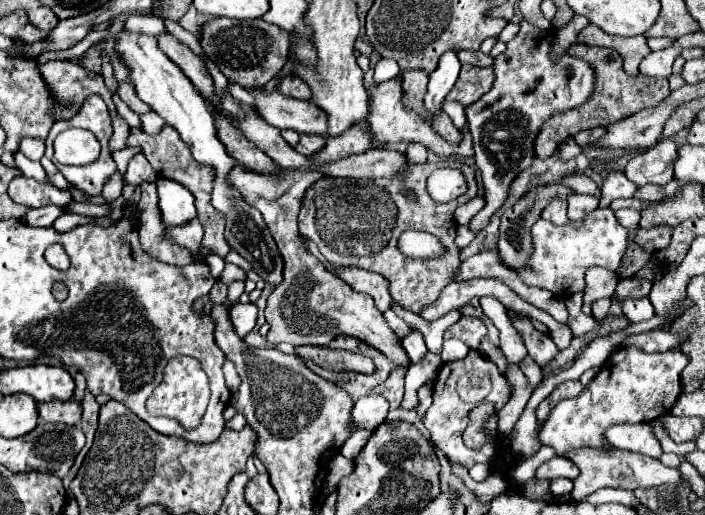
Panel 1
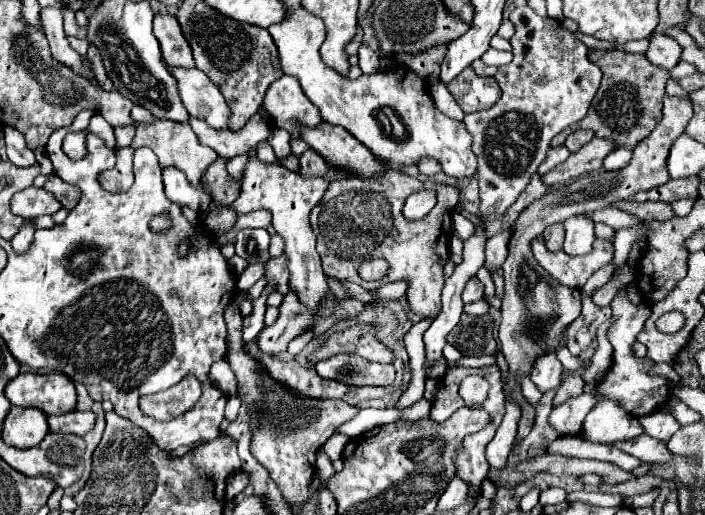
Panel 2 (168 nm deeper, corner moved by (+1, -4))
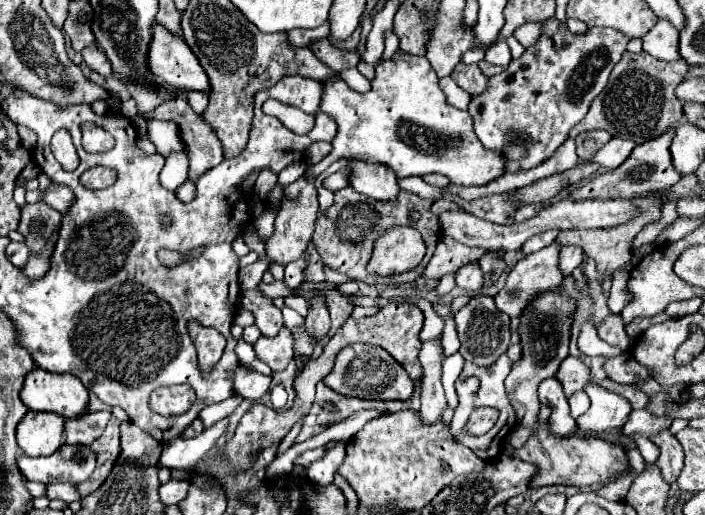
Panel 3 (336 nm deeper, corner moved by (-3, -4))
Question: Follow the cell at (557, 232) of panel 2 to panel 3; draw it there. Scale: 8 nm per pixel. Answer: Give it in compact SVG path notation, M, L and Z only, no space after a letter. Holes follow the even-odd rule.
M552 242L548 248L542 248L534 256L520 260L508 274L506 286L494 296L496 308L508 316L518 316L520 308L524 308L524 304L528 304L528 300L532 300L532 296L536 296L536 292L544 292L548 288L558 286L564 280L564 276L560 274L560 266L558 266L560 264L560 248L562 248L562 244Z

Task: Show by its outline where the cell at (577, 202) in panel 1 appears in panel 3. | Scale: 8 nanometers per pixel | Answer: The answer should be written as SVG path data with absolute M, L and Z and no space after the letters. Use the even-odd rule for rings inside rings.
M564 246L560 250L560 270L564 276L572 274L574 268L582 262L584 258L584 248L582 246Z

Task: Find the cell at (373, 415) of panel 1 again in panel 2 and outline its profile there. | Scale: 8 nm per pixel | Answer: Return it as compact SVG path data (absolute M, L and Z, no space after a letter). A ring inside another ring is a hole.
M334 434L332 438L328 438L328 444L324 444L324 450L330 456L330 460L336 460L336 458L342 456L342 450L348 444L348 440L350 438L344 436L344 434Z

